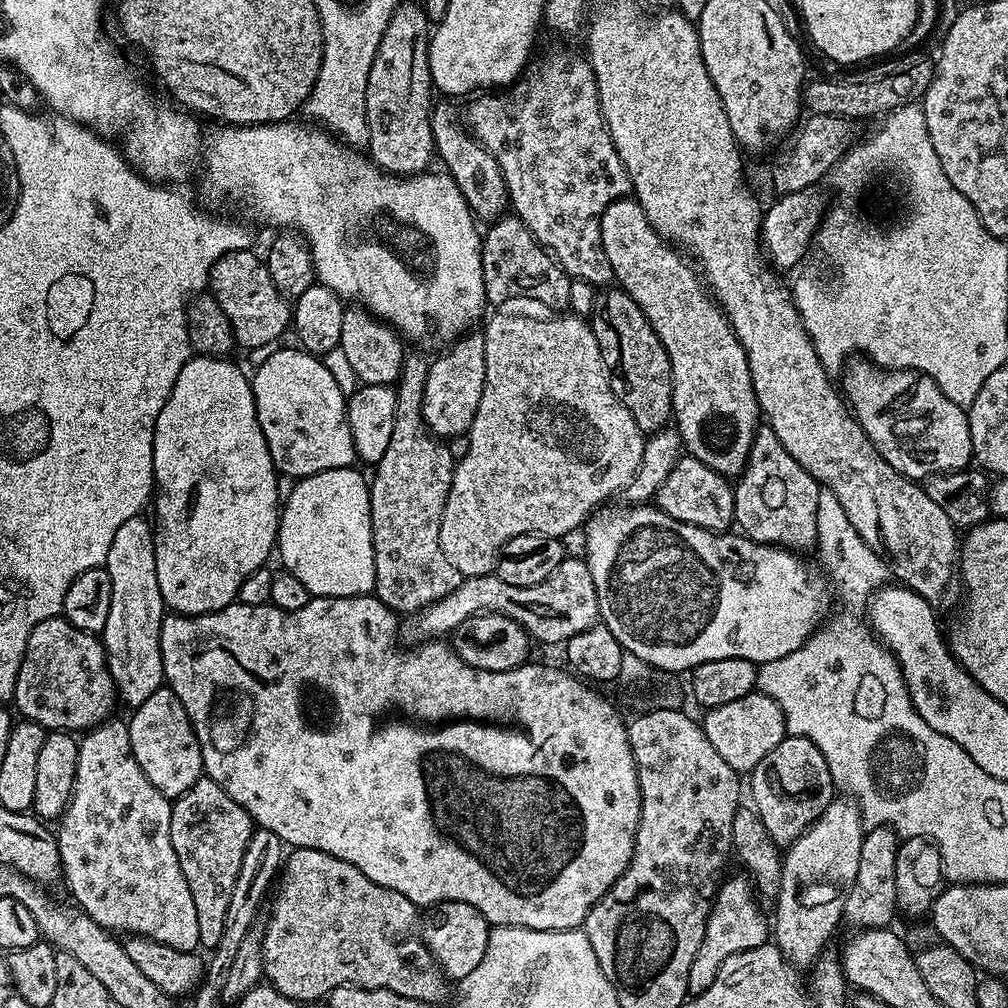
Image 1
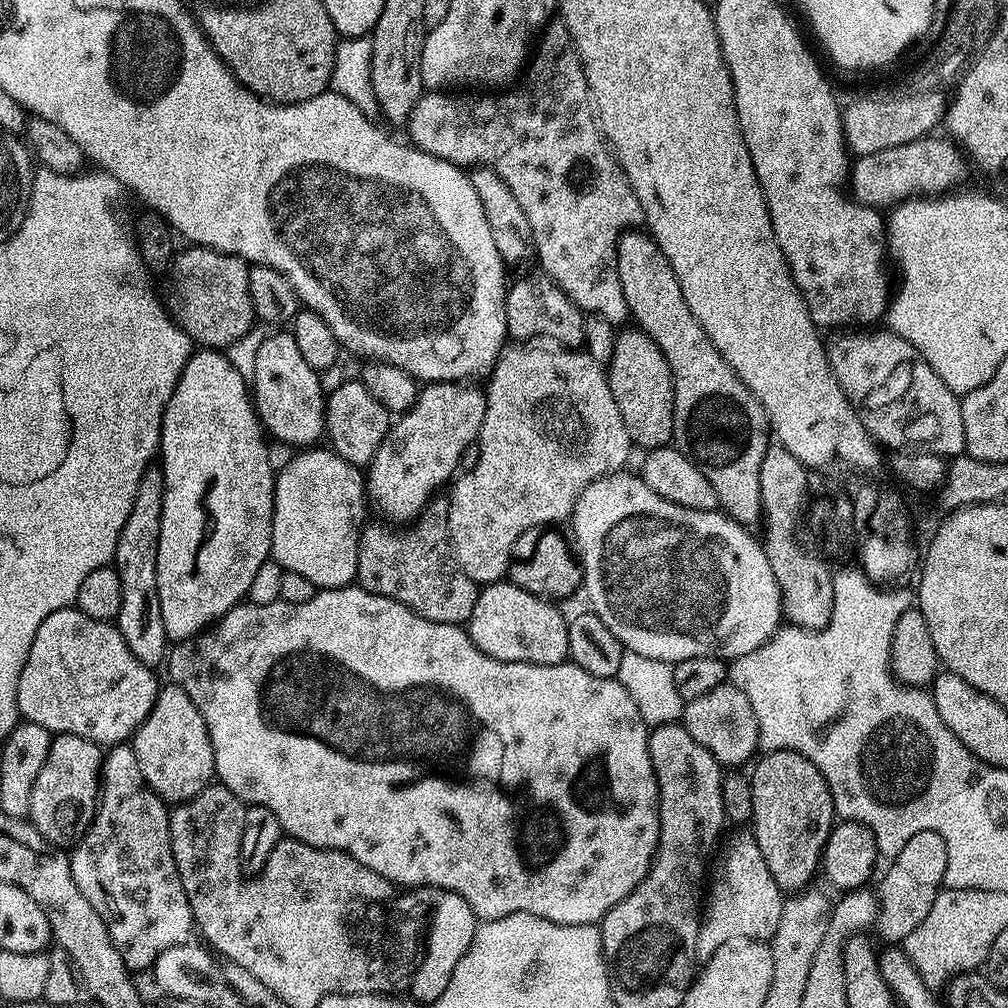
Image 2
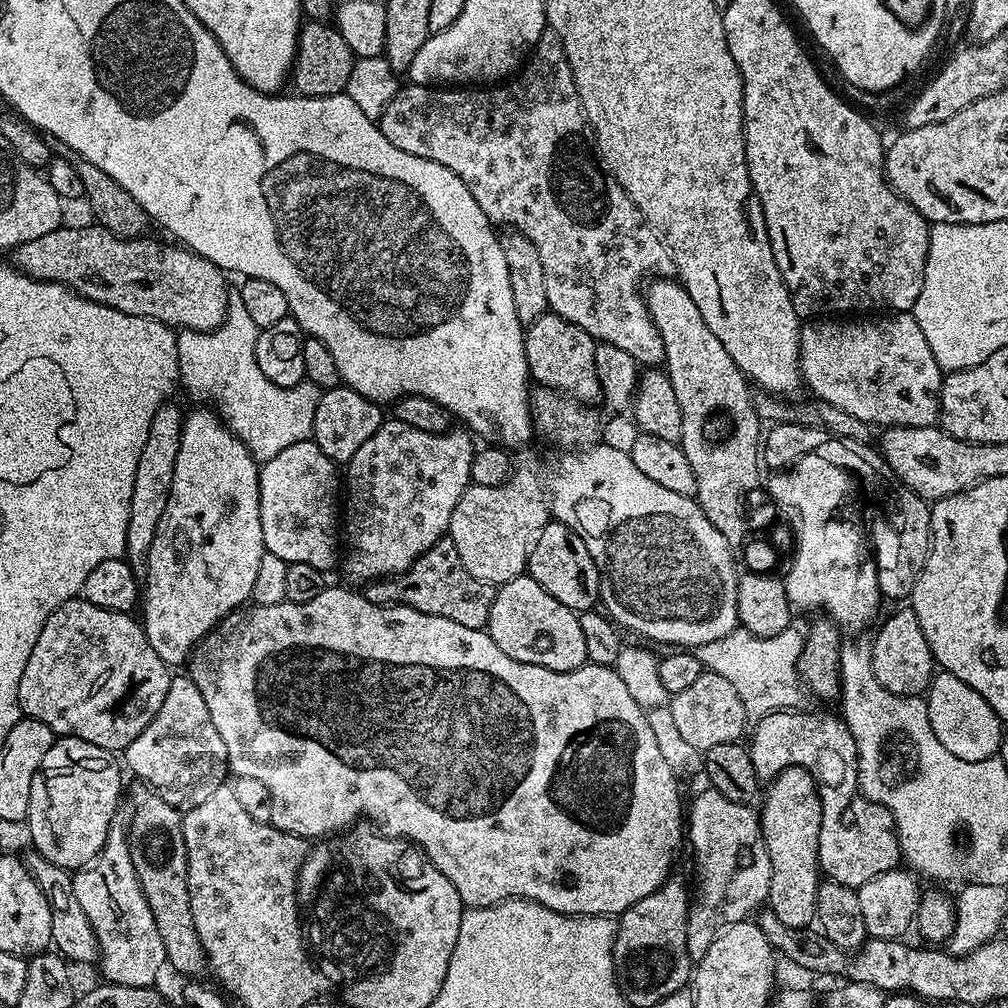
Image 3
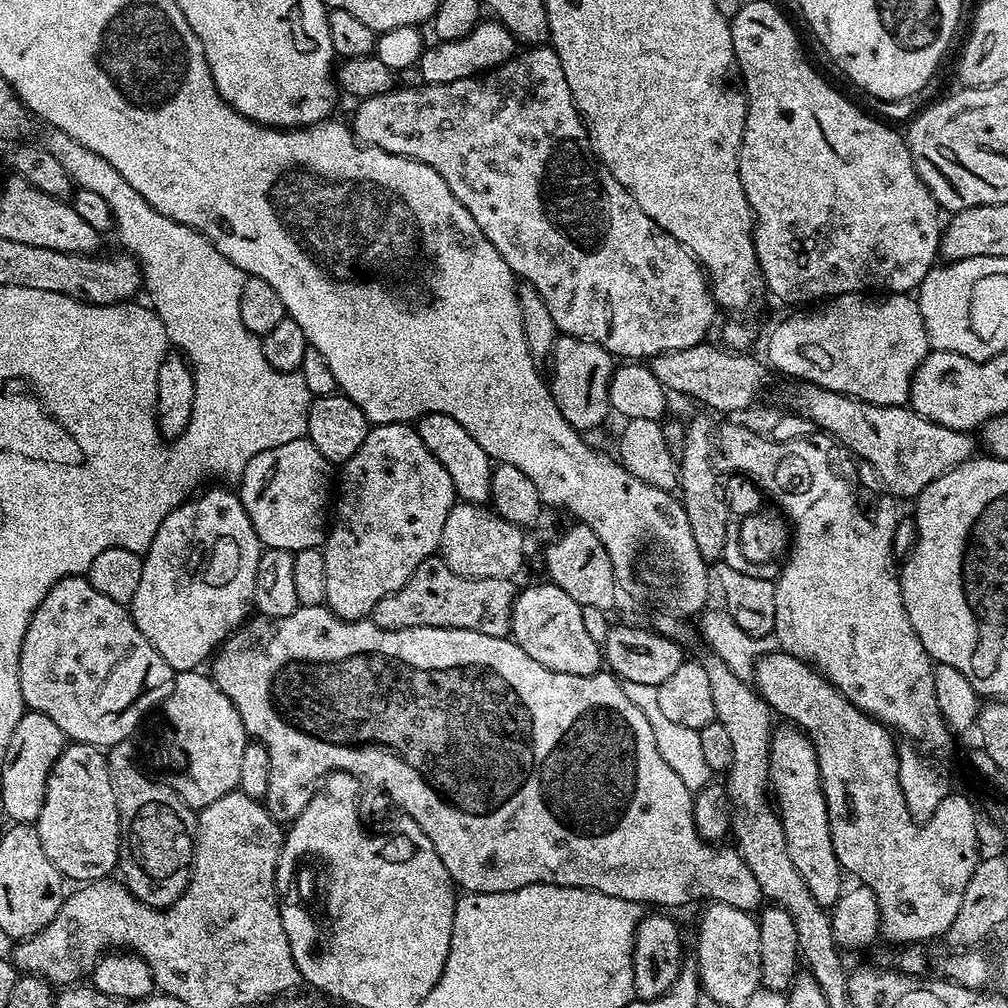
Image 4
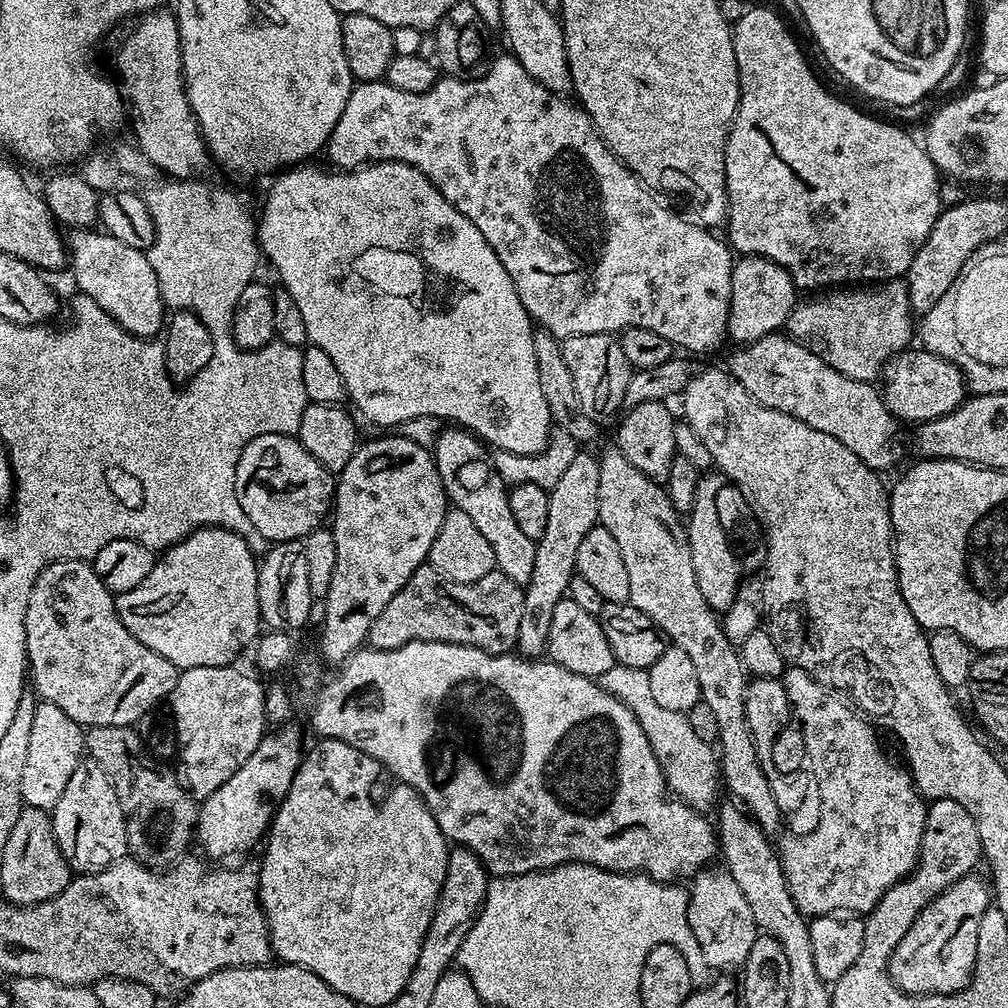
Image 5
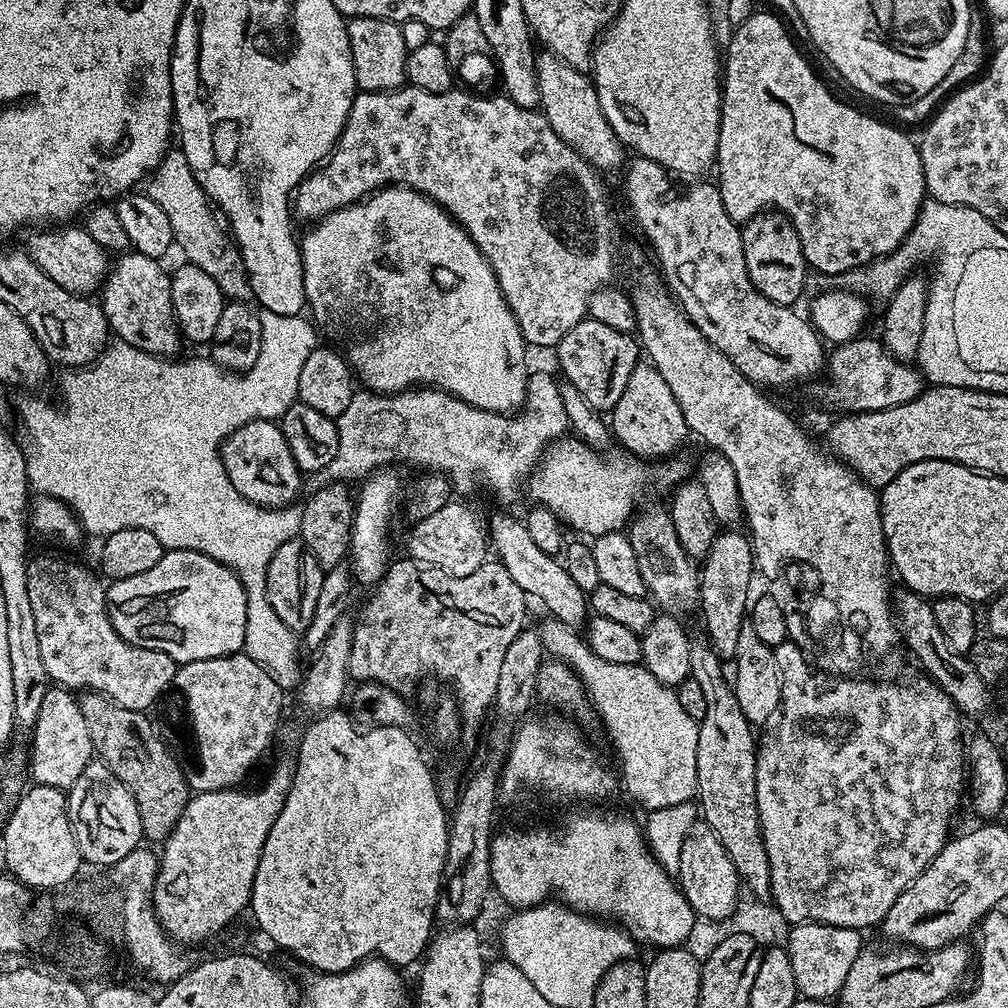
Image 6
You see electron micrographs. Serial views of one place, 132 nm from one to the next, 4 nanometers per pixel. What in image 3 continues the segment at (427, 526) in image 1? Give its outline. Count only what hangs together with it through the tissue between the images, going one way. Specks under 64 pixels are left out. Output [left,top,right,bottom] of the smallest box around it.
[362,538,496,630]

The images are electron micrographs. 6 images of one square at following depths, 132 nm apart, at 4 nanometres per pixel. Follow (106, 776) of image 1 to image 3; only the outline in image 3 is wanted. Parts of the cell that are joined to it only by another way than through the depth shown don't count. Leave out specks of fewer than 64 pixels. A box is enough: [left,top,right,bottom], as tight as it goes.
[73,823,168,988]

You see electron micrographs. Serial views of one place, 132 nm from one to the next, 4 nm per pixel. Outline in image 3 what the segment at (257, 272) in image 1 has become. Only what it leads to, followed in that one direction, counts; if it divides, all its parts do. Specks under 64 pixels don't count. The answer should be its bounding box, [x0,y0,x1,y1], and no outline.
[10,222,230,332]

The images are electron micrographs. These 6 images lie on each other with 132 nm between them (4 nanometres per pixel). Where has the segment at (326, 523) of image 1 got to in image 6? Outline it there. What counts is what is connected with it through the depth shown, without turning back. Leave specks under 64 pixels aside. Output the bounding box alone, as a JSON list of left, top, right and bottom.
[223,420,302,509]

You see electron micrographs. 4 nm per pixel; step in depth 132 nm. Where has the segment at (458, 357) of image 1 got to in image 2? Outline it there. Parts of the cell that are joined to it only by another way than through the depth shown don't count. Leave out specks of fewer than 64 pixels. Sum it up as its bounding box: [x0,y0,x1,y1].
[366,380,486,526]

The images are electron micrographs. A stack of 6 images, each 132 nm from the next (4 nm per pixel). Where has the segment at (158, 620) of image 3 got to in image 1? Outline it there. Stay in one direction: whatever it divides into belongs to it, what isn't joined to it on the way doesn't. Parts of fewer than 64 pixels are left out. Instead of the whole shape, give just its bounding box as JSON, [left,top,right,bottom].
[154,355,278,616]

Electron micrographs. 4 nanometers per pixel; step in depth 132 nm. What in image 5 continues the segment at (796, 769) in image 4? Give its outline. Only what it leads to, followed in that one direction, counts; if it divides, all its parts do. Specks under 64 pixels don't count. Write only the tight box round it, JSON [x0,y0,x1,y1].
[745,678,810,813]

